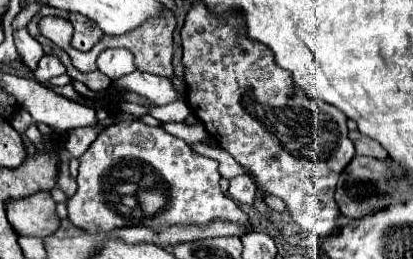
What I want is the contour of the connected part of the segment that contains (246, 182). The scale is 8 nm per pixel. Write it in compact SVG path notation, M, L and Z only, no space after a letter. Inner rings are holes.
M237 175L229 181L228 193L237 202L252 205L256 199L256 185L249 175Z

